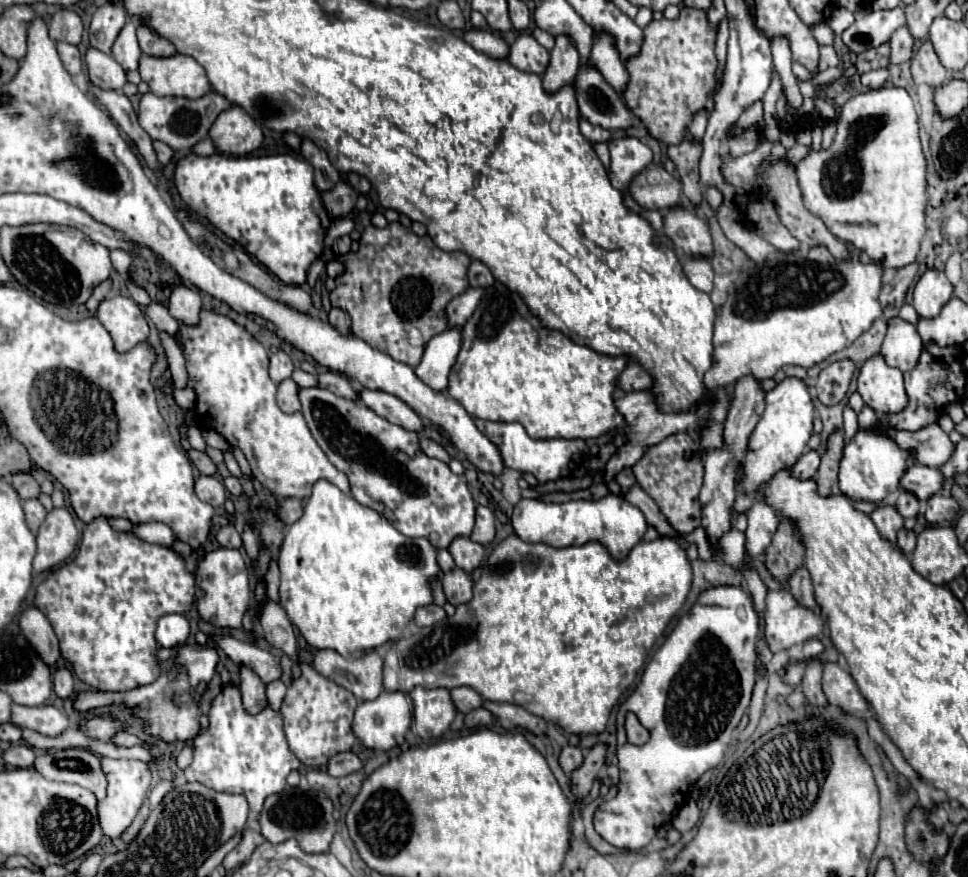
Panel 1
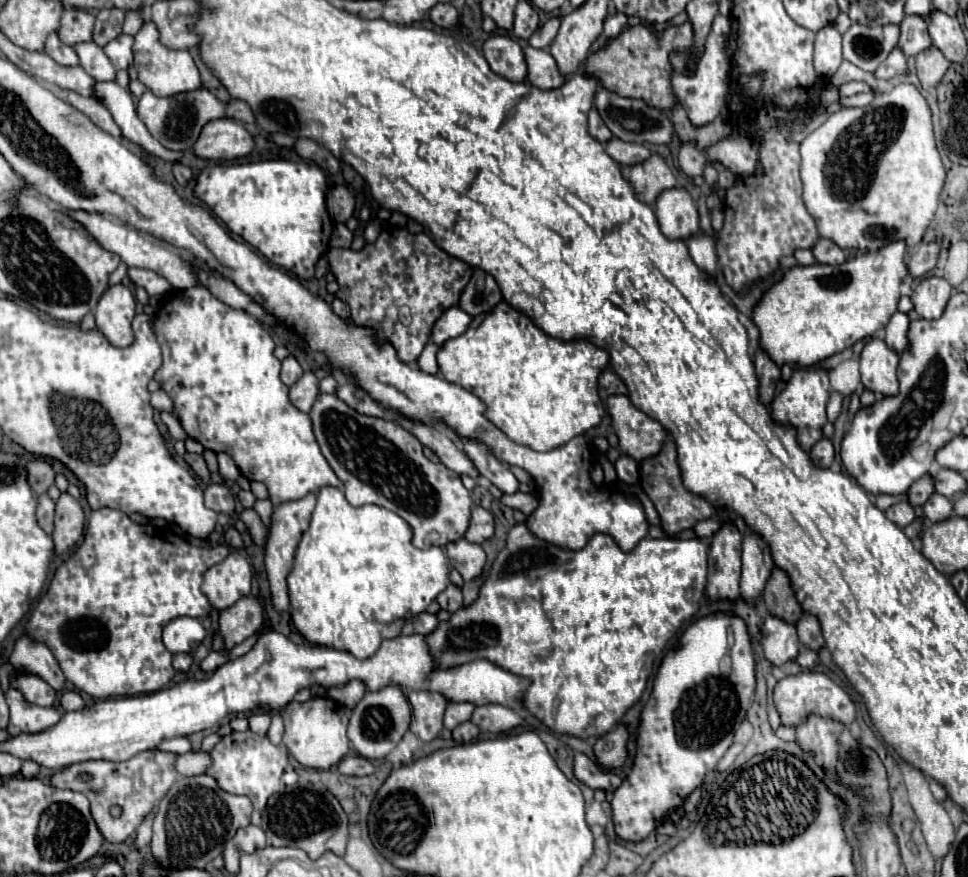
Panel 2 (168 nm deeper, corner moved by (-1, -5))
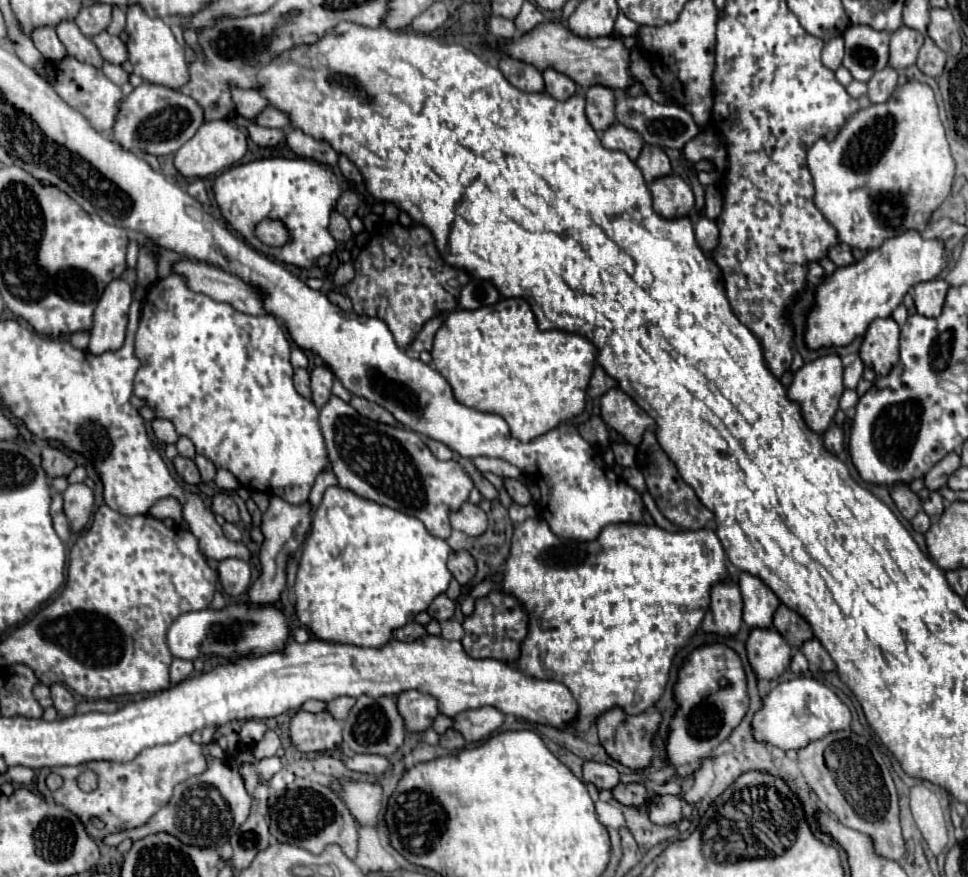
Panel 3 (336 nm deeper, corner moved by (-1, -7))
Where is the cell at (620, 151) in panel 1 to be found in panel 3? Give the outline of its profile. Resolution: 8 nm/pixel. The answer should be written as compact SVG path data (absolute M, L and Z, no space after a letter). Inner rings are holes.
M615 122L613 126L609 126L603 132L601 142L609 150L625 152L631 160L637 160L637 156L641 154L641 148L643 148L643 138L639 138L639 134L635 134L635 130L627 130L627 126L623 126L619 122Z

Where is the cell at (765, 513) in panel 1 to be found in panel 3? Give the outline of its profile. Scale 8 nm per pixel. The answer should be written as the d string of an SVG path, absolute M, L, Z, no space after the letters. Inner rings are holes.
M747 572L739 574L739 590L743 598L743 622L749 628L771 626L771 618L779 608L779 598L757 578Z

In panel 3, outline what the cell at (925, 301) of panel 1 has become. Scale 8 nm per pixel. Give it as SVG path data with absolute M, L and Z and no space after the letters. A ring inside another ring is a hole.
M941 278L937 280L929 280L929 282L921 282L915 286L915 308L917 314L935 318L941 314L943 302L945 302L945 294L949 290L949 284Z

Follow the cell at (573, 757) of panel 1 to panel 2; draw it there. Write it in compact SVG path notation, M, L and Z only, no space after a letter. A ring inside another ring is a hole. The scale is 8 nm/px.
M575 754L575 762L573 762L573 772L575 778L579 782L583 782L585 786L597 790L611 790L619 786L619 776L613 772L603 772L593 760L589 760L585 754Z

